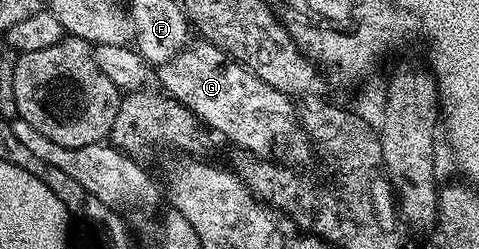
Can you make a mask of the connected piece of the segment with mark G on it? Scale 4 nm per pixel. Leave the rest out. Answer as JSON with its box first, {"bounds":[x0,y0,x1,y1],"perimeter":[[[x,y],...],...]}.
{"bounds":[158,40,314,168],"perimeter":[[[192,40],[189,41],[188,45],[184,47],[183,50],[180,50],[175,56],[168,61],[165,66],[159,67],[158,70],[158,82],[160,82],[164,87],[162,87],[163,93],[165,95],[171,96],[176,99],[177,102],[181,102],[186,109],[190,111],[190,113],[196,115],[197,119],[205,127],[208,126],[212,130],[217,130],[218,133],[221,134],[222,137],[225,138],[228,142],[234,142],[238,146],[242,146],[246,150],[250,150],[257,159],[269,159],[275,163],[280,163],[283,166],[293,167],[293,168],[303,168],[302,166],[306,165],[308,161],[312,158],[312,149],[314,152],[313,143],[310,141],[307,134],[304,132],[304,127],[302,126],[299,130],[295,131],[297,126],[301,123],[298,117],[297,107],[292,102],[293,99],[289,97],[287,94],[283,94],[281,90],[278,88],[274,88],[270,84],[266,84],[262,80],[258,80],[258,76],[254,76],[245,66],[241,66],[240,63],[235,62],[232,58],[229,58],[226,52],[222,52],[222,48],[218,48],[214,44],[210,44],[209,42],[205,42],[203,40]]]}

